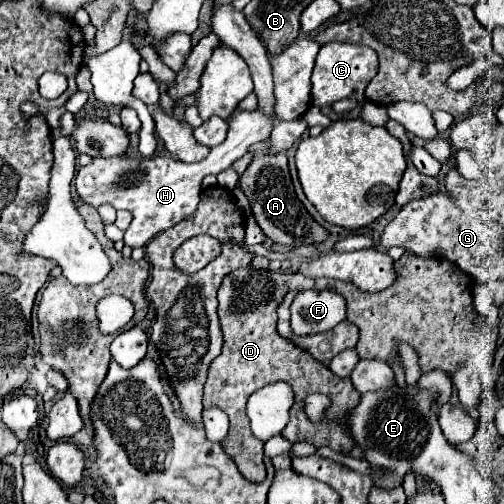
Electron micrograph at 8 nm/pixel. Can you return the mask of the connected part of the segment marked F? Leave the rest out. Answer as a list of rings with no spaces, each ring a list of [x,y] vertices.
[[[331,290],[299,292],[291,304],[291,330],[297,336],[329,332],[345,320],[345,300]]]

